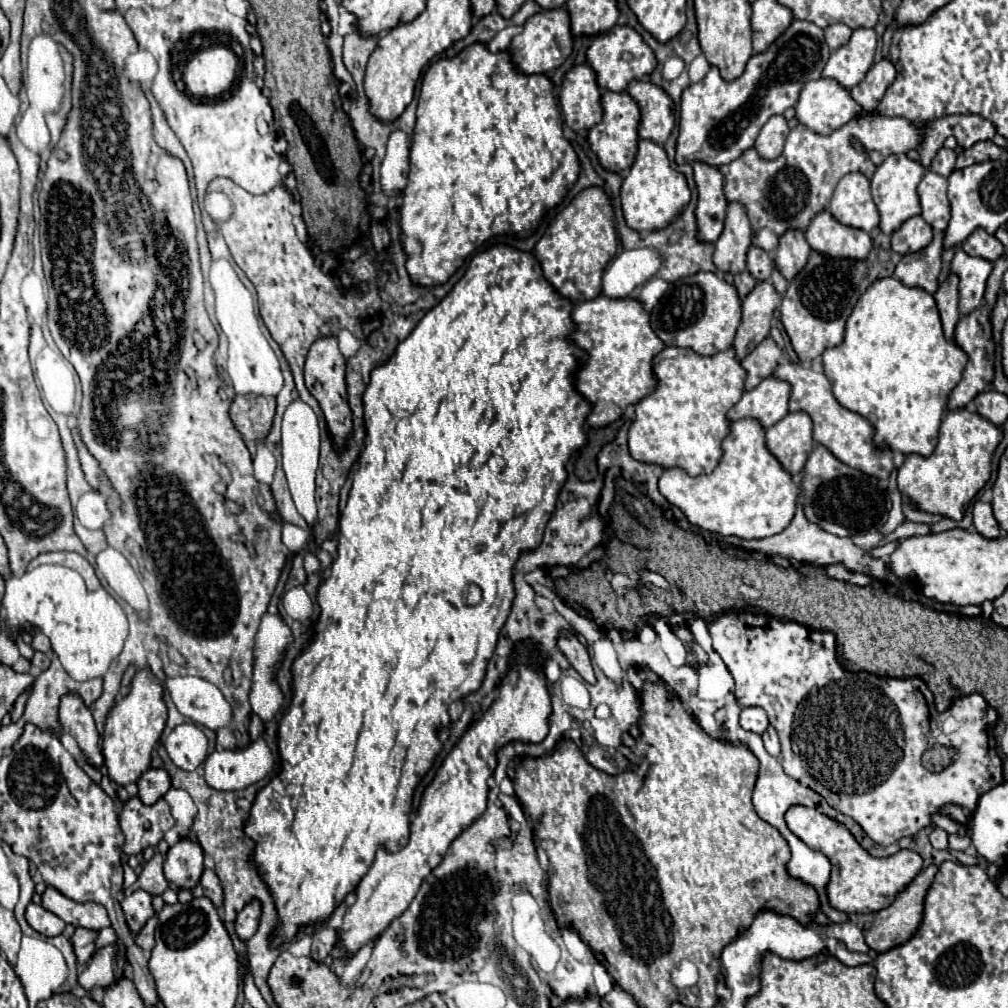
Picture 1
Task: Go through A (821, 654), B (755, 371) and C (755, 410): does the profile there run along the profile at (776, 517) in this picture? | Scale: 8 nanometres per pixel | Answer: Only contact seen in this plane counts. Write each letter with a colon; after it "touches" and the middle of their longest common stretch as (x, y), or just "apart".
A: apart
B: apart
C: touches (753, 419)

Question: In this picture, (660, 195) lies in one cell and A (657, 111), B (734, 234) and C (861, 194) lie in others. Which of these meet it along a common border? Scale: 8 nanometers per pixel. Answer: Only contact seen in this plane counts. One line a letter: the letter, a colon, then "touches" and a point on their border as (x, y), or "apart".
A: touches (652, 140)
B: apart
C: apart

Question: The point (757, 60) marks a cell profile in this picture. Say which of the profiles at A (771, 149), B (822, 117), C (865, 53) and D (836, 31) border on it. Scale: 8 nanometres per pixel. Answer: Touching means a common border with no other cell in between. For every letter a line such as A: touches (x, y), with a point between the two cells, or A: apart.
A: touches (764, 124)
B: touches (802, 89)
C: touches (826, 62)
D: touches (826, 41)

